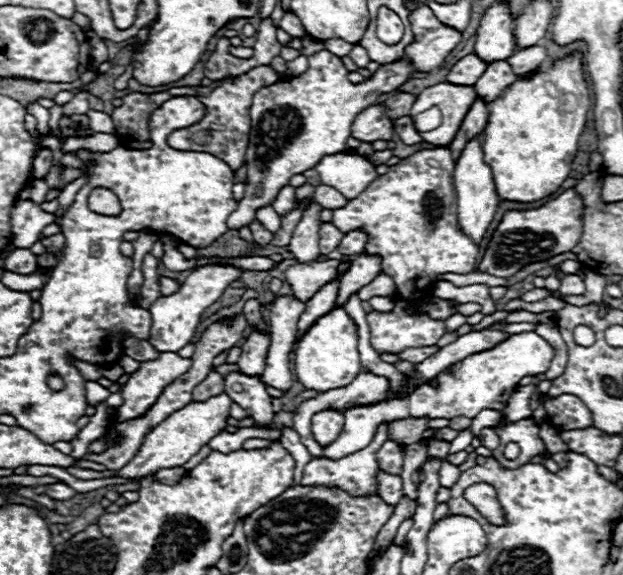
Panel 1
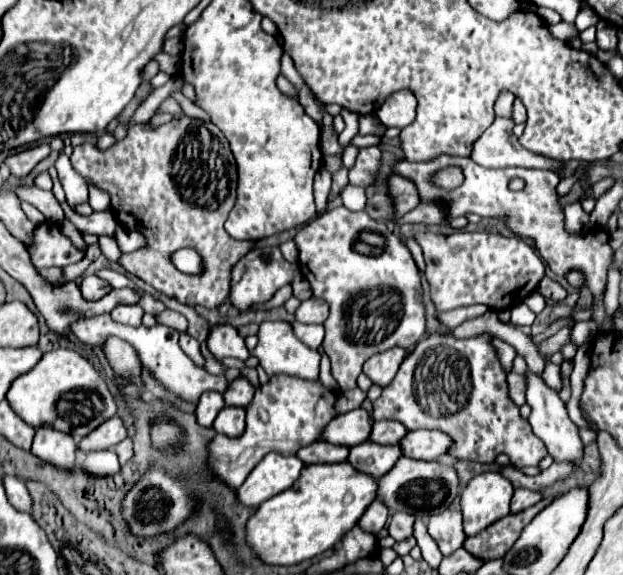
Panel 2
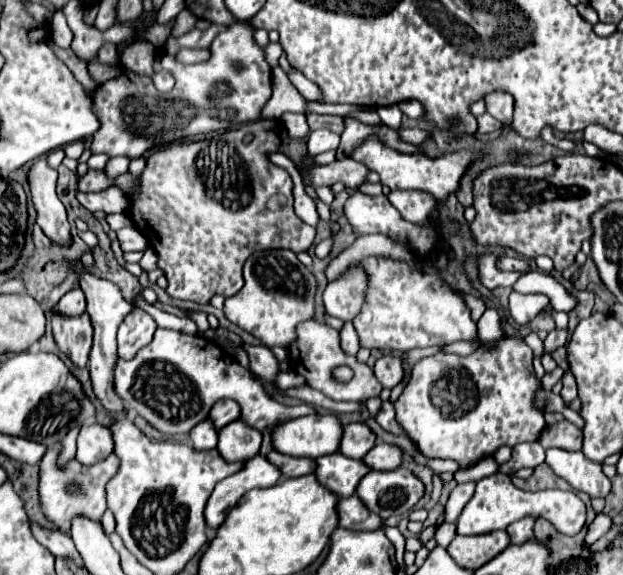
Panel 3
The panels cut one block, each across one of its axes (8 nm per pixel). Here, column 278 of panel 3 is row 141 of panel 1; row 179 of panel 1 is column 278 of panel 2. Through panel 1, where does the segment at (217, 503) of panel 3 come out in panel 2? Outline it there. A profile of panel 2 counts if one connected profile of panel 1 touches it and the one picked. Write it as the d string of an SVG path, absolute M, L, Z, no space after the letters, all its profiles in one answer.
M268 452L236 490L240 504L256 508L264 500L288 490L298 480L302 468L304 464L296 456Z

